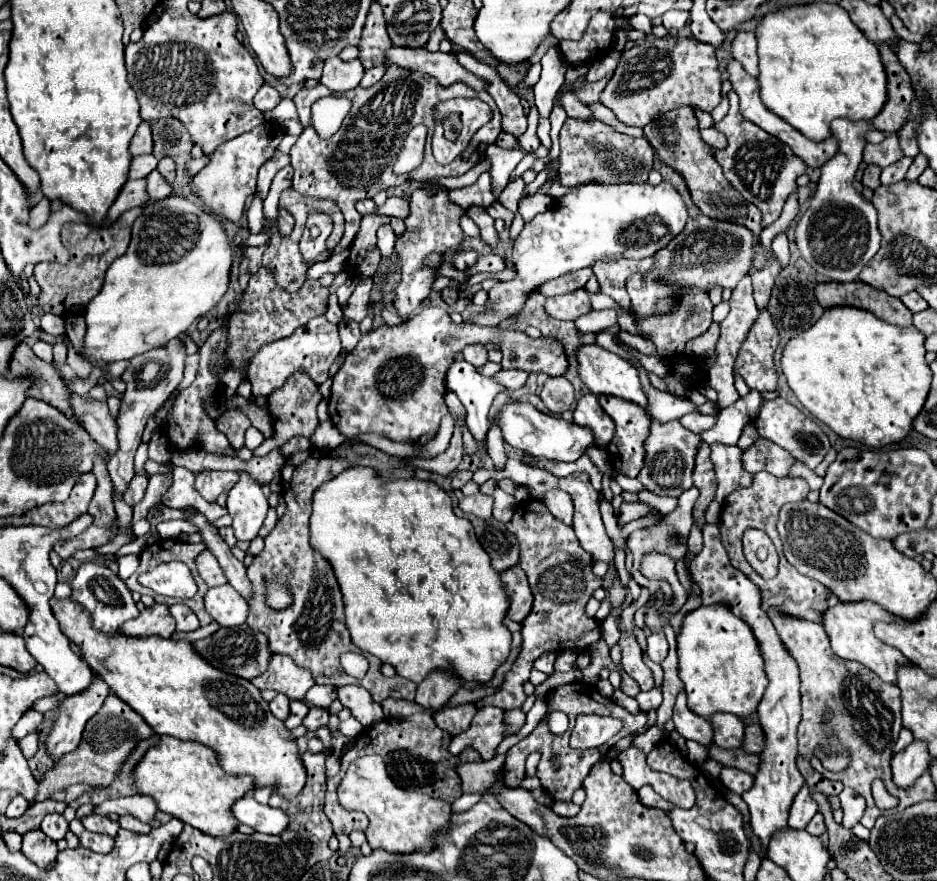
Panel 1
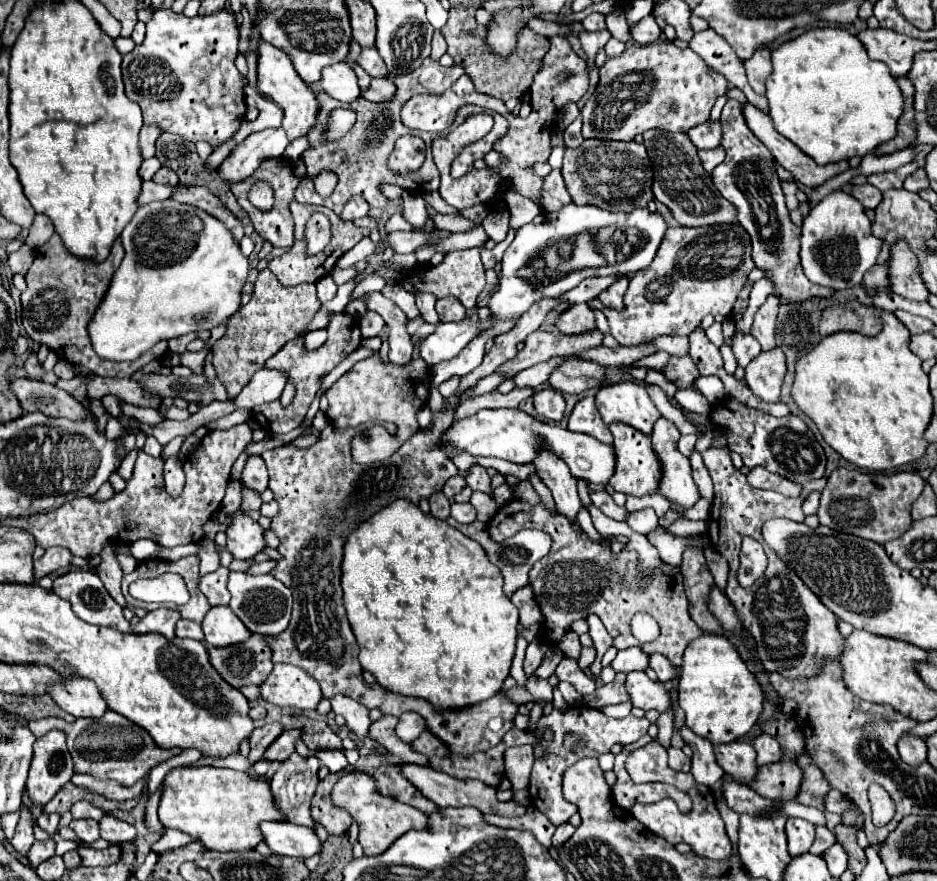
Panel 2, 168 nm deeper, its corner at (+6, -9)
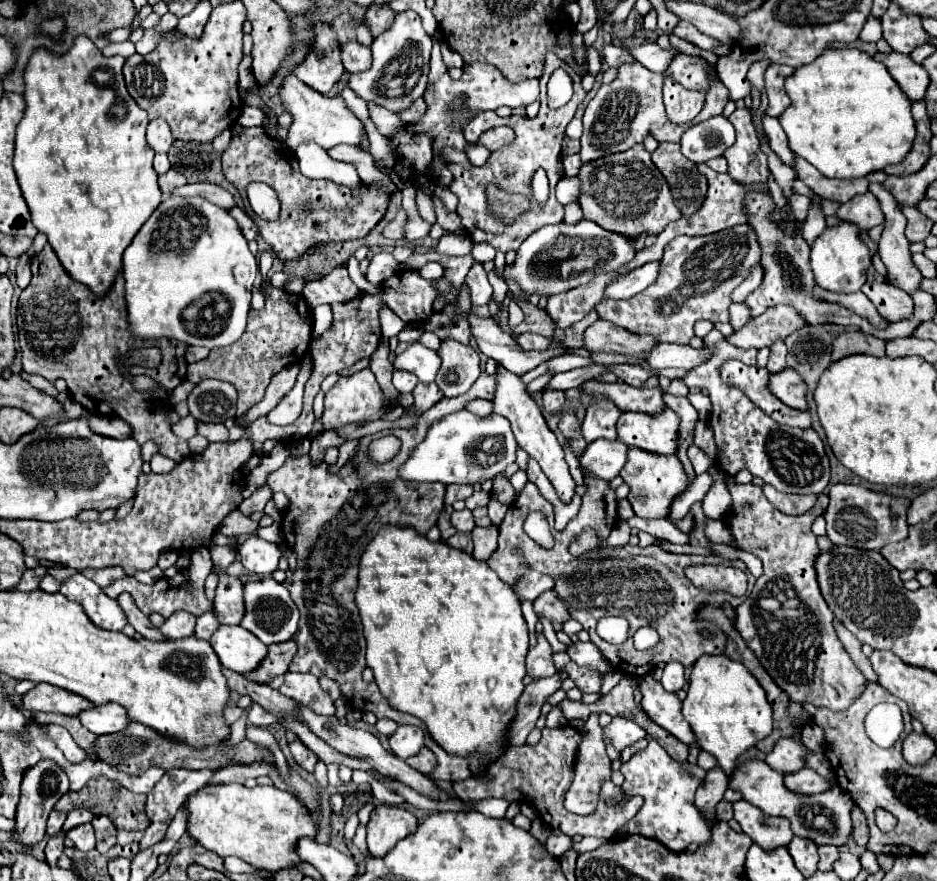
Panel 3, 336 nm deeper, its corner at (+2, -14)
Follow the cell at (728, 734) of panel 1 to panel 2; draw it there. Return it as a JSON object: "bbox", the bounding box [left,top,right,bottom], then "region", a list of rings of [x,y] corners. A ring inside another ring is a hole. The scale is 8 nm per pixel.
{"bbox":[714,742,756,784],"region":[[[730,742],[730,744],[718,744],[714,746],[714,754],[718,764],[724,768],[724,772],[728,772],[732,778],[736,778],[736,782],[746,784],[750,778],[754,778],[756,774],[756,752],[752,748],[752,744],[748,742]]]}

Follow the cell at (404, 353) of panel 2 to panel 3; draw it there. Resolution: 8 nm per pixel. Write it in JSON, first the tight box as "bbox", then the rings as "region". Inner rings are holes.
{"bbox":[392,371,418,393],"region":[[[394,371],[394,379],[392,379],[394,387],[398,393],[412,393],[418,379],[414,375],[410,375],[408,371]]]}

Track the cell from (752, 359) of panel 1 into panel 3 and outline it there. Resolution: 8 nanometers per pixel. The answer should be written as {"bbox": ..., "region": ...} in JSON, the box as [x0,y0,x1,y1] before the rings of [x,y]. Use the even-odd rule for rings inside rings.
{"bbox":[770,369,808,411],"region":[[[784,369],[780,373],[770,375],[770,389],[788,407],[800,409],[800,411],[808,409],[808,403],[806,403],[808,387],[806,387],[804,379],[796,371]]]}

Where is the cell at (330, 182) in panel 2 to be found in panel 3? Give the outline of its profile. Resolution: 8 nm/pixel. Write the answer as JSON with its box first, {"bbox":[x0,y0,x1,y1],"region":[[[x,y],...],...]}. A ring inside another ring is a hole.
{"bbox":[222,127,390,261],"region":[[[262,127],[242,129],[240,133],[234,133],[230,147],[222,153],[222,171],[226,179],[240,191],[244,199],[244,211],[256,221],[256,225],[260,227],[260,237],[272,247],[280,261],[298,259],[316,243],[364,239],[382,221],[390,203],[390,193],[384,189],[360,183],[358,193],[352,193],[350,187],[336,185],[334,181],[304,177],[298,169],[298,159],[294,151],[290,151],[286,143],[272,139]],[[252,181],[262,181],[278,193],[278,219],[264,221],[250,211],[246,187]],[[310,193],[316,193],[316,201]]]}

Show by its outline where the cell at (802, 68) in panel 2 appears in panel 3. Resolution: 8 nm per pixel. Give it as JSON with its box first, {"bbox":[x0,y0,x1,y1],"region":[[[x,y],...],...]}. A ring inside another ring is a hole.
{"bbox":[780,49,916,179],"region":[[[826,49],[814,63],[798,67],[792,77],[786,79],[786,93],[792,105],[780,115],[780,125],[788,135],[790,149],[812,163],[822,175],[834,179],[858,179],[868,173],[882,171],[886,165],[902,163],[910,153],[916,123],[910,113],[910,99],[894,83],[886,67],[874,57],[858,49]]]}

